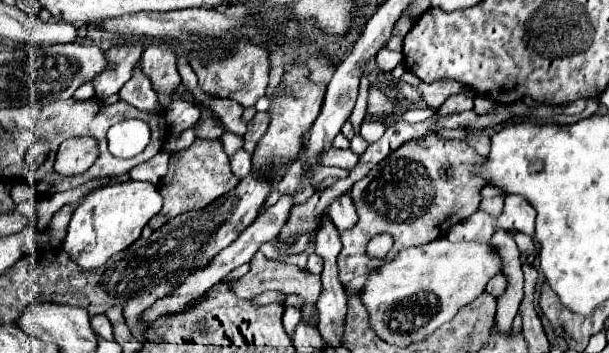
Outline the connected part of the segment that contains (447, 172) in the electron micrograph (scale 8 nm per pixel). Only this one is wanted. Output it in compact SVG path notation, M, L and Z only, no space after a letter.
M434 133L426 137L412 139L386 161L378 163L370 173L350 189L350 197L354 207L358 209L358 225L354 229L346 229L340 233L342 251L338 255L338 269L340 281L348 283L358 275L366 275L378 265L386 263L388 259L368 259L366 257L366 243L376 233L390 233L394 237L394 247L388 255L396 255L408 247L422 247L430 241L448 233L448 229L476 213L480 203L480 189L486 185L480 177L470 177L470 165L476 161L484 161L466 141L444 141L438 139Z

